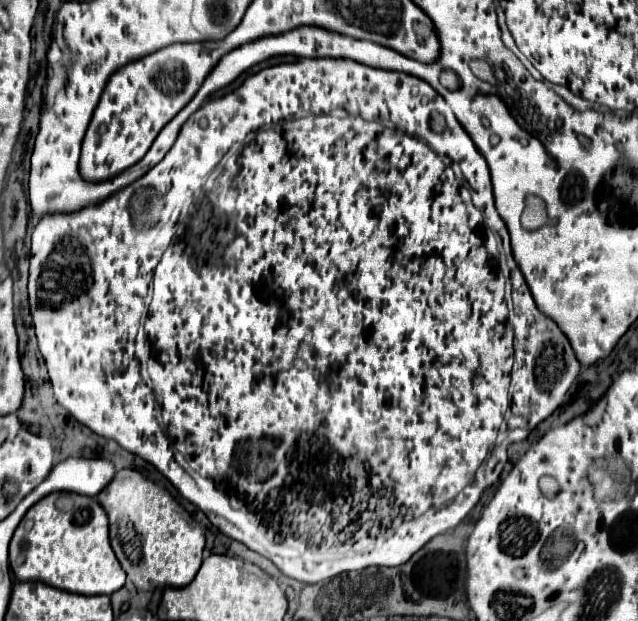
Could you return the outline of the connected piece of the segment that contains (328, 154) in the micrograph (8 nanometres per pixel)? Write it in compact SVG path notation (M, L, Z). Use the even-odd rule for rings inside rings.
M299 59L297 63L283 63L283 65L275 65L275 67L267 67L261 69L259 73L251 75L237 91L219 97L215 101L205 103L201 109L197 109L197 113L193 113L181 127L179 137L175 141L175 145L169 149L169 153L163 157L161 163L157 163L151 171L147 171L143 177L139 177L137 181L133 181L131 185L127 185L125 189L113 193L111 197L107 197L107 201L101 201L99 205L91 205L91 209L83 209L83 213L73 213L71 217L41 217L41 221L37 223L35 231L33 231L33 239L31 239L31 275L29 275L29 303L31 303L31 315L33 315L33 325L35 325L35 333L37 333L37 341L39 341L39 351L45 357L47 369L49 369L49 377L51 377L51 385L55 391L55 399L59 401L59 405L63 405L81 425L89 427L93 433L113 439L117 441L123 449L135 453L139 457L143 457L145 461L149 461L151 465L155 465L175 487L177 491L191 501L200 511L204 512L209 521L227 537L241 541L243 545L247 545L251 551L271 559L287 577L297 579L301 583L319 583L325 579L331 579L335 575L347 573L347 571L361 571L365 567L399 567L403 565L413 553L409 551L409 541L429 541L439 533L447 533L449 529L457 527L461 523L461 519L473 509L471 505L465 507L467 501L467 493L475 493L477 501L481 497L481 493L491 487L491 483L495 483L503 471L503 465L507 463L507 445L515 443L515 441L523 441L529 431L539 425L541 421L545 421L563 401L567 389L571 387L571 383L575 381L577 373L579 373L579 361L573 355L573 347L569 343L569 339L563 335L563 331L557 327L557 323L553 319L549 319L547 315L543 315L535 301L512 301L511 289L513 289L513 279L523 279L527 293L531 295L529 287L521 273L520 269L513 269L509 266L507 258L503 255L511 255L510 236L504 221L497 213L494 195L493 195L493 213L495 215L481 215L479 206L476 201L472 201L471 194L473 191L463 187L467 183L465 175L469 177L489 177L489 169L485 165L485 157L477 151L475 143L471 141L471 137L465 133L465 129L459 125L459 121L455 119L453 111L449 109L449 105L445 103L445 99L435 93L435 89L431 85L427 85L423 79L417 79L413 75L407 73L397 73L397 71L383 71L383 69L373 69L361 63L355 63L351 59ZM333 109L343 109L347 111L343 117L339 115L331 115ZM435 117L443 119L443 127L439 131L433 129L433 121ZM497 269L510 269L510 277L508 279L508 294L505 294L505 279L497 277Z

